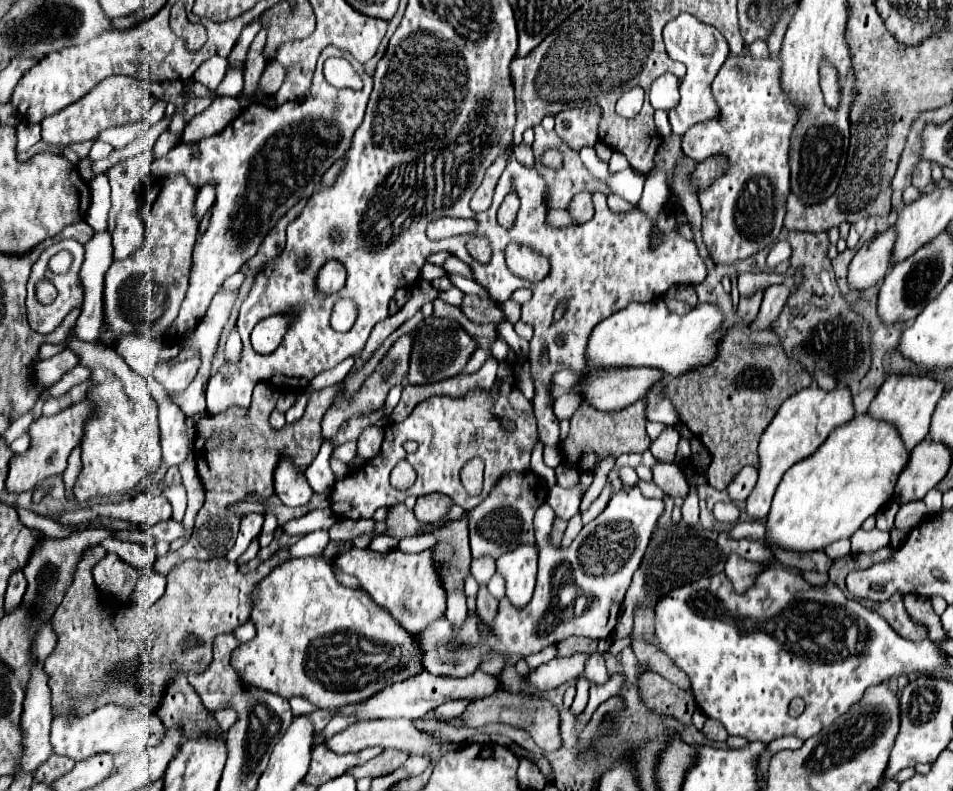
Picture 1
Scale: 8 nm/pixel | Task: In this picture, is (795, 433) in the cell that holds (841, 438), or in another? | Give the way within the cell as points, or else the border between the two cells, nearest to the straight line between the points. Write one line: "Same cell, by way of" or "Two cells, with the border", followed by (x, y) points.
Two cells, with the border (810, 455), (817, 452), (818, 447), (822, 446), (822, 443), (826, 441), (835, 428), (848, 424), (848, 421), (851, 421)

